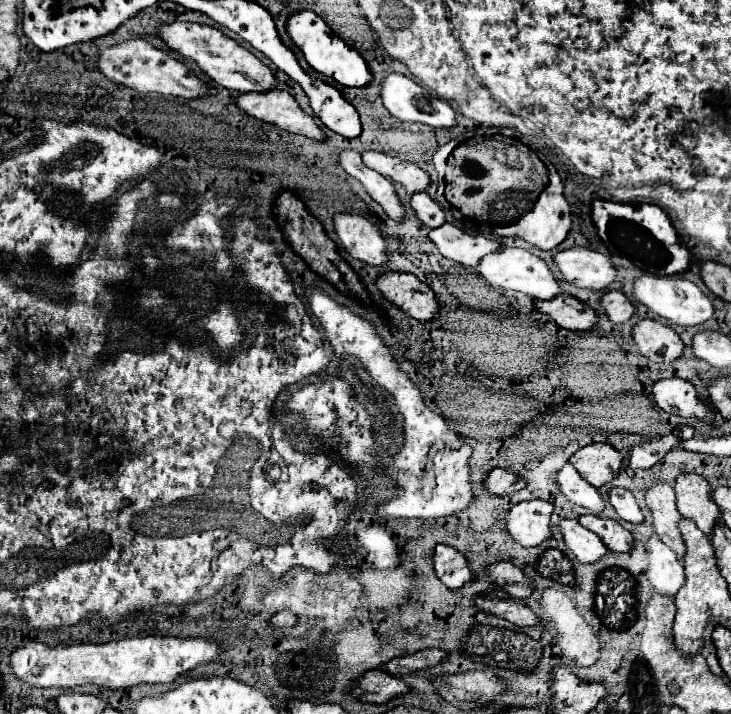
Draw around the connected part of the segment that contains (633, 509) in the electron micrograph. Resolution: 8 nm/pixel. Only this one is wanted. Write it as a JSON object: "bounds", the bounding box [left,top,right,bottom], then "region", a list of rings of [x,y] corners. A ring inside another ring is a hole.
{"bounds":[609,487,643,523],"region":[[[615,487],[615,489],[611,489],[611,493],[609,493],[609,501],[611,501],[611,505],[613,505],[615,511],[617,511],[617,515],[619,515],[623,521],[643,523],[643,513],[641,513],[641,509],[639,509],[639,505],[637,505],[637,501],[635,501],[635,497],[633,497],[631,491]]]}

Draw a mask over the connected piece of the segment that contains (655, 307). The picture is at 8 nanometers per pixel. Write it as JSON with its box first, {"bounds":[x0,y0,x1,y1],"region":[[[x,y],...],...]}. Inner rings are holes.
{"bounds":[633,275,713,327],"region":[[[643,275],[635,279],[633,283],[633,295],[639,303],[643,303],[647,309],[651,309],[661,319],[681,325],[681,327],[695,327],[705,323],[713,315],[713,305],[709,297],[693,283],[683,277],[655,277],[655,275]]]}

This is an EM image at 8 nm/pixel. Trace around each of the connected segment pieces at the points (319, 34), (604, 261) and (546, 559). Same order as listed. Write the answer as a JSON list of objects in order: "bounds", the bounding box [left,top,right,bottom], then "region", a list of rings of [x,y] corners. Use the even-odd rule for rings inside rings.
[{"bounds":[287,11,373,87],"region":[[[313,11],[293,13],[287,21],[287,33],[295,41],[295,45],[303,51],[307,63],[319,73],[333,77],[337,83],[345,87],[365,87],[373,81],[373,73],[367,61],[355,49],[345,45],[335,33],[331,33],[331,29],[325,25],[325,21],[317,13]]]},{"bounds":[555,247,617,291],"region":[[[573,247],[557,253],[555,265],[563,273],[565,281],[593,291],[605,291],[617,277],[609,257],[585,247]]]},{"bounds":[535,549,575,587],"region":[[[547,549],[545,555],[537,561],[535,569],[543,577],[547,577],[551,581],[557,581],[561,585],[571,585],[571,587],[575,585],[573,563],[571,563],[571,559],[565,553],[561,553],[557,549]]]}]

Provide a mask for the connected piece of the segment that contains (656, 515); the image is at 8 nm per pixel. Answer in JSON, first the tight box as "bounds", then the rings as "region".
{"bounds":[645,483,685,561],"region":[[[657,483],[655,487],[651,487],[645,495],[647,507],[653,513],[653,525],[655,525],[655,533],[657,537],[675,551],[675,555],[679,557],[679,561],[683,561],[685,557],[685,543],[681,537],[681,531],[677,527],[681,515],[675,507],[675,491],[669,483]]]}

